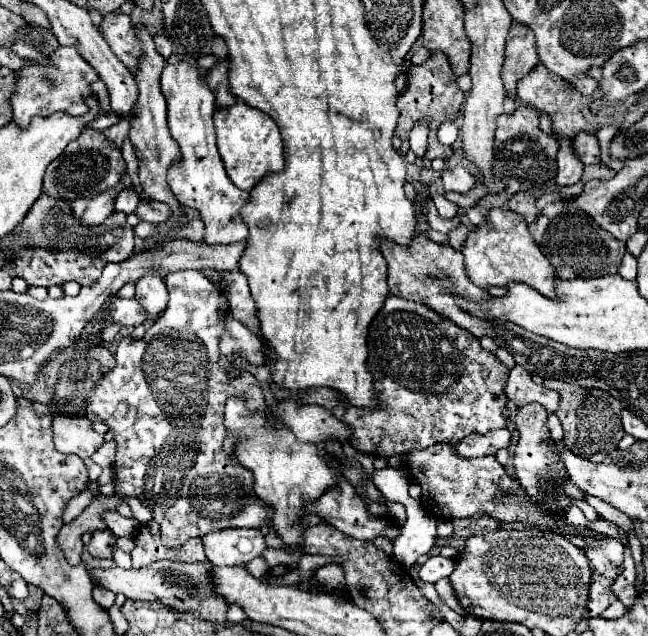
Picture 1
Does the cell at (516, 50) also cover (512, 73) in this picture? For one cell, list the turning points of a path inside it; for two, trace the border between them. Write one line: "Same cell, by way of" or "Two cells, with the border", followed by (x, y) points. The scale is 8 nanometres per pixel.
Same cell, by way of (513, 62)

